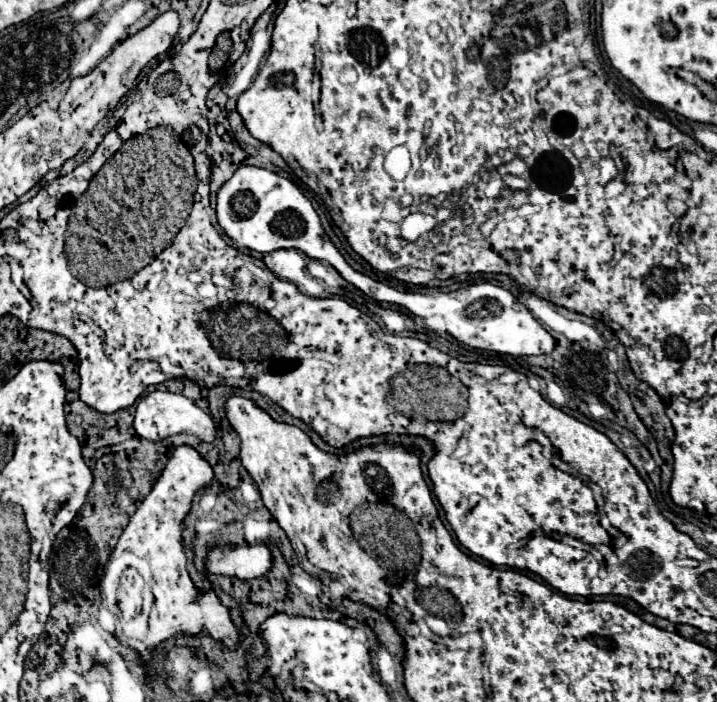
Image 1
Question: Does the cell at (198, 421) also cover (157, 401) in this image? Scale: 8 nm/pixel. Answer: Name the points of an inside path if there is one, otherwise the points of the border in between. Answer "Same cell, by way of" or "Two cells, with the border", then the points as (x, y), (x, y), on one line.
Same cell, by way of (175, 417)

